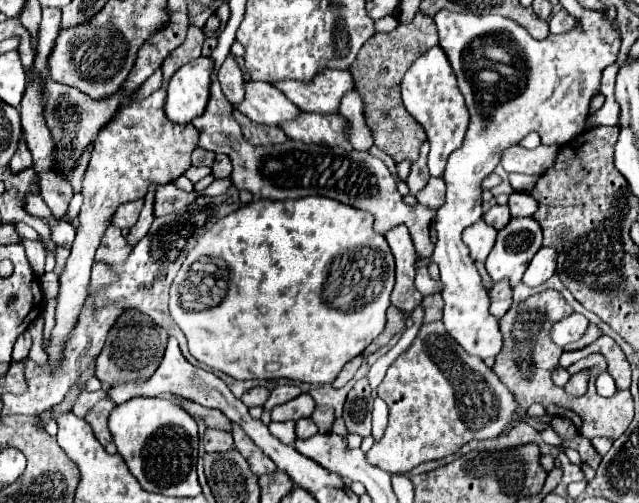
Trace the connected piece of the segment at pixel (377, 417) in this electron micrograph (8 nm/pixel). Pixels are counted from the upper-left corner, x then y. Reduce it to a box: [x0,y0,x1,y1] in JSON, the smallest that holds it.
[372,398,389,442]

